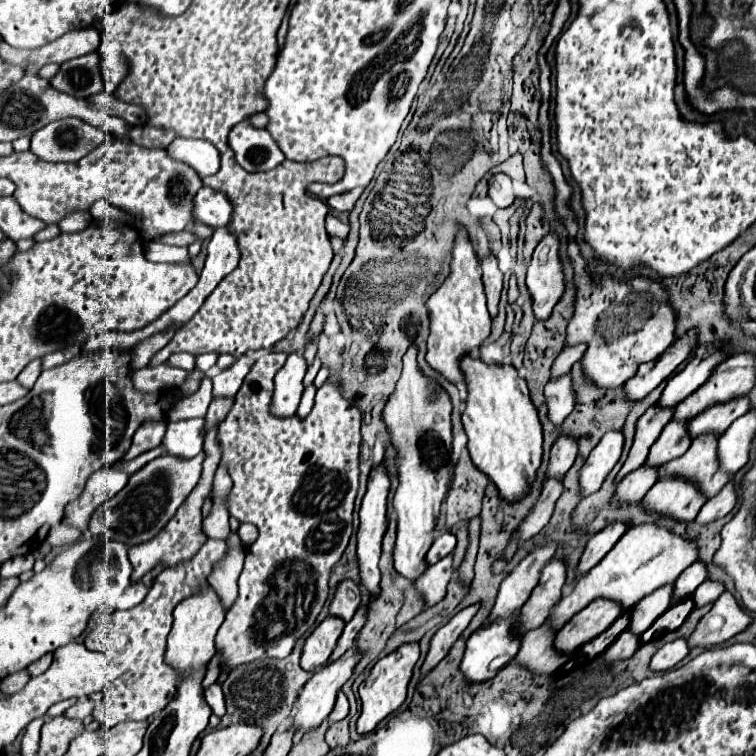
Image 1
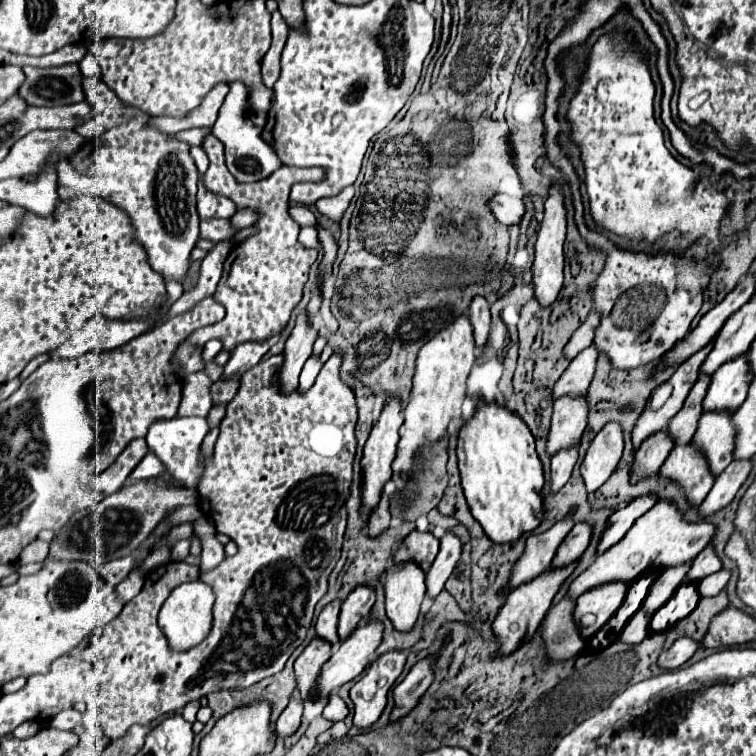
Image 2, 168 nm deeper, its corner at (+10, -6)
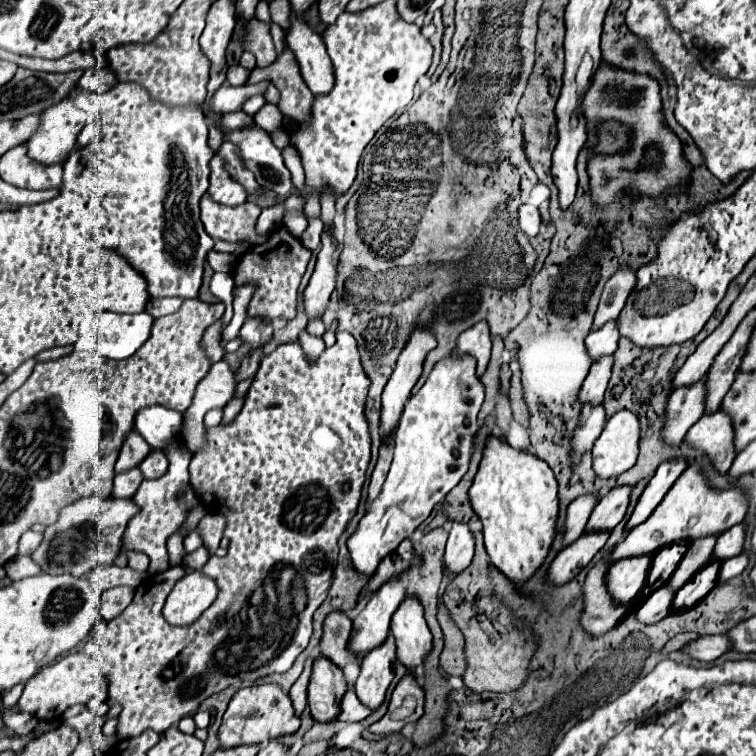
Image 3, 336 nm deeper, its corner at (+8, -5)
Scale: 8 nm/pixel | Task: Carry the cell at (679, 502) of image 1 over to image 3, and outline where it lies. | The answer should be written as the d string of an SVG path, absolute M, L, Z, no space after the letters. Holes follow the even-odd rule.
M722 410L704 414L688 430L686 440L692 446L702 448L720 474L726 474L730 470L736 458L736 448L732 446L732 418L728 418L728 414L724 414Z

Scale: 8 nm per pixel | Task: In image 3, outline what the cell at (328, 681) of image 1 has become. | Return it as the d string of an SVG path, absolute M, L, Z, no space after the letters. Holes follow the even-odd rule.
M400 576L390 578L380 586L364 606L364 610L354 618L354 630L350 638L350 652L360 656L380 646L390 628L390 618L398 610L406 596L406 588L400 584Z

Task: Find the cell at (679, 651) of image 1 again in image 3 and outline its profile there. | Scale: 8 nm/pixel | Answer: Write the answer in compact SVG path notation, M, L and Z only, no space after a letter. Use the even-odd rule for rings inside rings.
M724 634L718 636L704 636L698 638L696 642L690 642L686 646L686 652L702 662L714 662L716 658L720 658L722 654L726 654L728 650L732 650L732 640Z

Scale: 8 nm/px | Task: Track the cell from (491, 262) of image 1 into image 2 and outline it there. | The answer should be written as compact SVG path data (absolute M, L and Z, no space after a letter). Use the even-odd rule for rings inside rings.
M474 297L470 305L470 321L474 327L474 339L476 345L482 347L488 341L490 333L490 307L484 297Z

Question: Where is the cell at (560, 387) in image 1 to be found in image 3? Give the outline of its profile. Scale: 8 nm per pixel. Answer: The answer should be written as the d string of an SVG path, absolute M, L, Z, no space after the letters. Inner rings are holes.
M616 320L606 322L600 330L590 332L588 338L586 338L586 348L588 348L590 358L596 360L600 356L614 354L618 340L620 340L620 332L618 332L618 326L616 326Z

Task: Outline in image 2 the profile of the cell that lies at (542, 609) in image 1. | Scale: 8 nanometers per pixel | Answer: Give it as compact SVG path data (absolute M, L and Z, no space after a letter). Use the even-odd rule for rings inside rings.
M576 523L570 535L566 535L566 539L560 543L558 555L554 555L554 563L550 567L562 567L562 563L572 563L574 559L578 559L584 553L584 549L588 547L590 535L592 535L590 525Z

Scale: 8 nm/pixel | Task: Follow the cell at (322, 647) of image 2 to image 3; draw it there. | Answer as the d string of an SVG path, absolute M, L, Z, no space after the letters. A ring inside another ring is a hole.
M318 656L308 686L308 706L316 722L334 722L340 714L340 698L346 692L346 680L338 666Z

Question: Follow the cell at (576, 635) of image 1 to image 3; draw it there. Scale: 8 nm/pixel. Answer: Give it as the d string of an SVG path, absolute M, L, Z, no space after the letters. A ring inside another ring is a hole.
M652 554L646 556L632 556L632 558L622 558L616 560L608 574L606 574L606 582L608 582L608 590L612 594L612 598L620 604L634 600L640 590L646 584L646 576L650 570L650 562Z

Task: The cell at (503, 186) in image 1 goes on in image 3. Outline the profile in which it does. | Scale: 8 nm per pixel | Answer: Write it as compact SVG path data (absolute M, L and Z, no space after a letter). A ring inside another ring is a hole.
M522 204L520 210L518 210L518 222L520 222L520 228L532 238L540 232L540 226L542 226L542 218L540 218L540 212L536 206L530 206L530 204Z

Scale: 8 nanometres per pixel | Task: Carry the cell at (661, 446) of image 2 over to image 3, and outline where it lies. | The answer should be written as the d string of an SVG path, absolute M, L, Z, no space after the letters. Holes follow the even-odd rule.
M704 378L696 384L682 386L672 392L668 400L668 412L666 412L666 424L664 424L664 442L668 444L680 444L684 434L694 426L694 422L700 420L704 414Z

